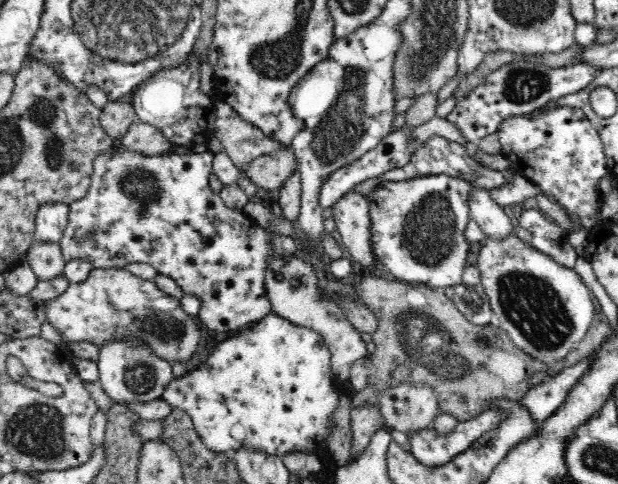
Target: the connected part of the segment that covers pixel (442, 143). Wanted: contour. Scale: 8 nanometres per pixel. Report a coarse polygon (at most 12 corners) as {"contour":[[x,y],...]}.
{"contour":[[440,135],[414,150],[382,182],[445,174],[492,190],[509,184]]}

